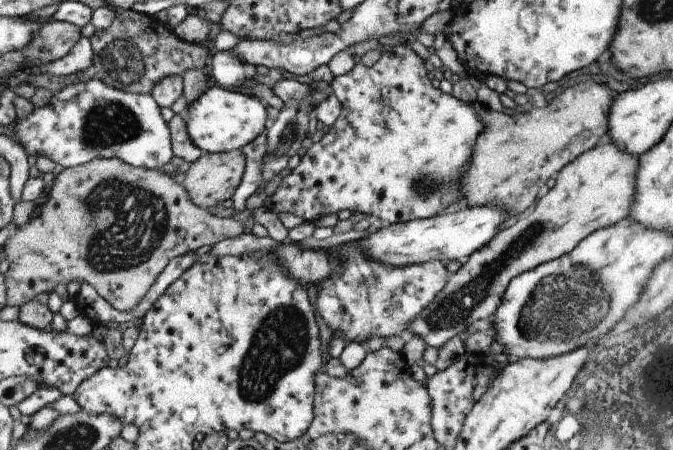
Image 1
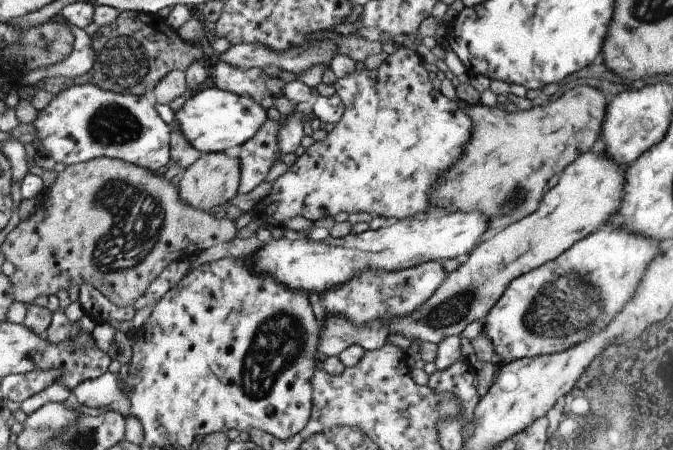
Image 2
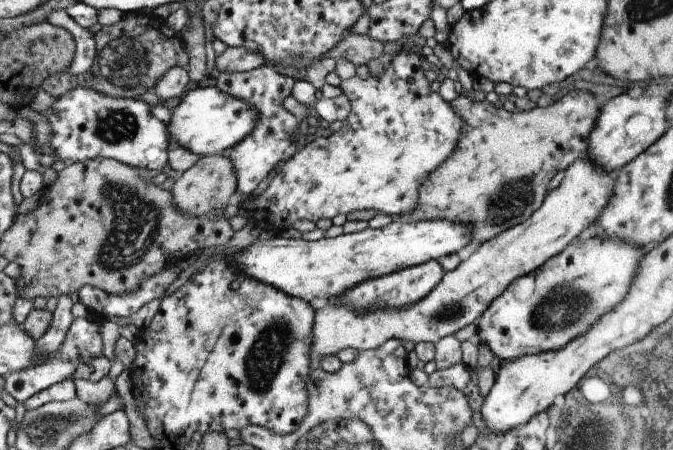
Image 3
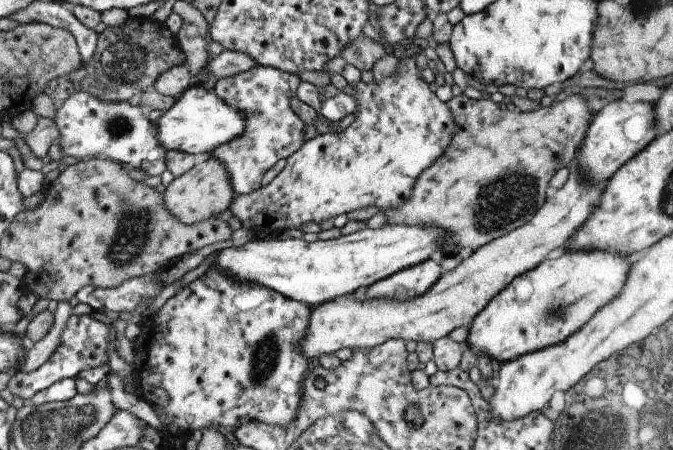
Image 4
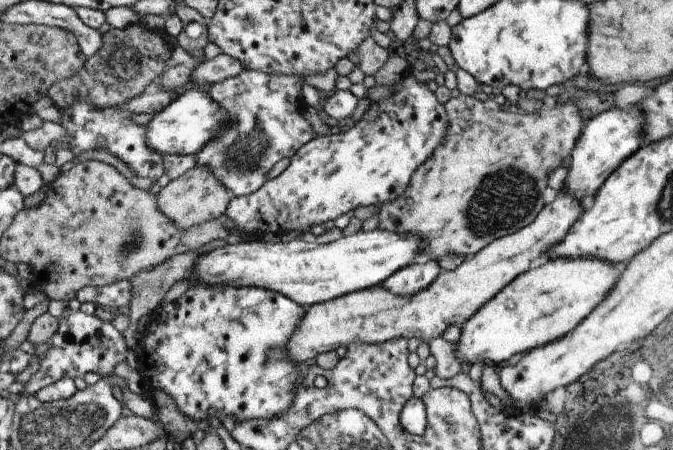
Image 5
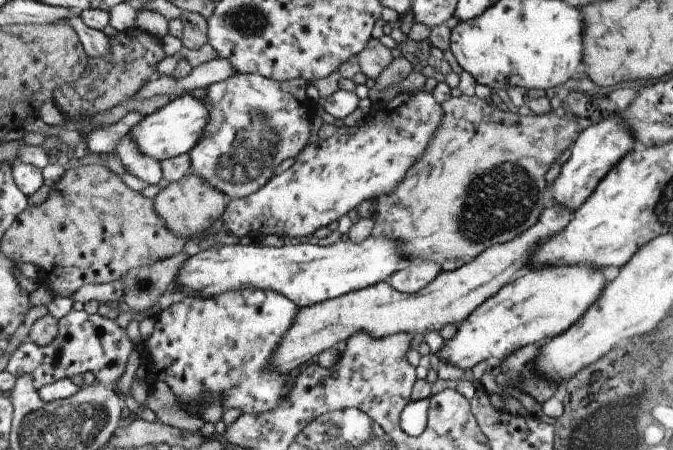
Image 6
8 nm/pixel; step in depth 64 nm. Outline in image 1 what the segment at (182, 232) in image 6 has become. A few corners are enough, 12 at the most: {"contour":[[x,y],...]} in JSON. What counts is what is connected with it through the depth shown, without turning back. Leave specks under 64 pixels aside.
{"contour":[[240,149],[206,153],[183,182],[190,200],[208,209],[240,188]]}

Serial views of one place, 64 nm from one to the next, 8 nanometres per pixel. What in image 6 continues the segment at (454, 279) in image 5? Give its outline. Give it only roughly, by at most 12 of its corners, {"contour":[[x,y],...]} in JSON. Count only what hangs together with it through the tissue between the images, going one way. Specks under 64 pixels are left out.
{"contour":[[572,210],[410,294],[386,281],[299,309],[270,368],[287,376],[356,332],[458,325],[529,269]]}

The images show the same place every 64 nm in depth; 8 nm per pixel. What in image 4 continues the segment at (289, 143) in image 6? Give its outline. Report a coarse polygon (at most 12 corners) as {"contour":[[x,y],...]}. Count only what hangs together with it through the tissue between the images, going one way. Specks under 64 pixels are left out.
{"contour":[[264,66],[216,81],[244,112],[239,138],[210,152],[236,196],[312,135],[290,106],[302,80]]}

